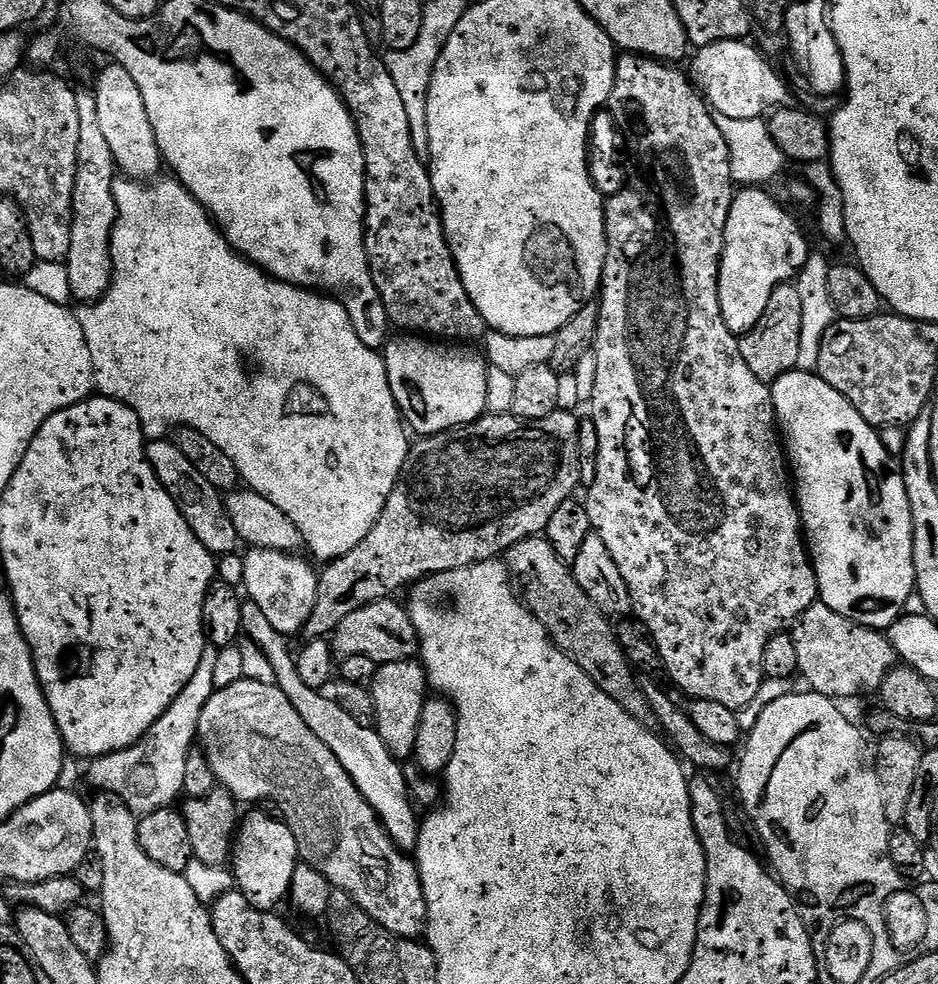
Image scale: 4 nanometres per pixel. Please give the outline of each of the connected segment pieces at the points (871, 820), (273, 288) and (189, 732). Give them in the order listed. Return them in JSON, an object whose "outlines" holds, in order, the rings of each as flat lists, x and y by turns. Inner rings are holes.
{"outlines":[[[793,690,789,696,778,698,778,702,770,702,766,710,762,710,762,718,758,718,756,725,752,727,751,732,747,733,746,743,743,745,744,757,739,757,738,768,740,764,740,777,736,784,740,787,740,800,743,811,748,812,753,819,754,826,761,835,763,842,763,851,768,851,767,863,771,871,775,873,785,890,793,896,797,905,803,909,802,915,804,923,808,925,808,934,812,937,812,949,817,956,821,956,827,948,827,942,830,938,830,930,833,925,842,918,858,918,864,921,865,925,872,924,883,925,884,912,881,911,892,895,901,891,902,877,899,870,890,862,888,853,888,838,890,835,890,825,886,818,884,809,884,795,880,779,876,773,876,762,873,753,870,751,870,744,864,741,864,736,840,713,841,705,833,697,823,696,811,690]],[[118,178,114,182,116,225,112,231,112,284,109,285,106,294,101,300,97,300,95,303,85,303,83,306,75,309,78,322,82,326,82,334,86,334,86,346,90,346,92,383,95,391,99,395,108,396,112,400,117,400,126,406,130,406,130,410,134,410,134,414,138,414,138,422,142,426,145,437,149,441,165,439,169,435,168,424,172,424,171,426,193,428,202,434,206,434,206,438,210,438,210,442,214,442,214,446,218,446,218,450,222,450,226,454,226,458,230,458,230,462,234,462,234,466,240,472,241,481,251,491,262,494,262,498,274,502,274,506,278,506,278,510,282,510,282,514,286,514,286,518,290,518,290,522,301,532,303,547,305,549,308,550,309,548,320,559,320,562,331,562,342,558,346,554,350,554,350,550,354,550,354,546,358,542,362,542,366,538,366,534,370,534,370,530,376,525,376,519,382,514,382,510,388,501,388,495,394,490,394,486,400,477,402,466,408,457,410,447,410,439,408,440,409,433,406,431,406,425,400,415,400,407,394,402,394,394,390,390,390,382,386,374,383,355,377,349,366,346,366,342,362,342,362,338,358,338,358,334,354,330,354,322,350,322,350,314,344,309,343,304,339,300,315,290,299,288,293,284,275,280,267,272,262,271,257,264,252,264,245,256,240,255,240,253,230,247,224,233,212,223,212,217,209,216,208,211,183,188,179,180,175,178,164,179,156,178,151,182,145,182,135,178]],[[237,645,229,647,205,647,200,661,196,663,194,678,182,686,182,694,174,698,174,702,150,726,150,730,134,746,112,752,108,756,97,756,88,768,88,780,94,787,105,793,117,796,120,803,135,812,137,817,150,814,159,808,175,805,181,799,180,791,188,780,190,773,190,753,193,751,200,730,200,715,210,702,212,693,217,688,226,689,234,682,243,679,244,656]]]}

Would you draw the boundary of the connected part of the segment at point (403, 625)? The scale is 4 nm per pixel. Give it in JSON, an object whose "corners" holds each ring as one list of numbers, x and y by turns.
{"corners":[[392,598,379,600,354,610,350,618,342,618,330,637,333,653,340,658,366,654,366,658,374,658,377,666,413,659,420,651,420,639,414,630,409,609,405,605,403,608,402,605,395,604,396,602]]}

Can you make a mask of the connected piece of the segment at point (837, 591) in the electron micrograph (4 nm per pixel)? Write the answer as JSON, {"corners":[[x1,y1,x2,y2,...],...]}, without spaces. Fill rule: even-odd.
{"corners":[[793,370,782,374,777,380,771,381,772,401,776,407,776,422,778,431,782,437,782,443,786,449,786,460,790,465,791,475,794,477,794,495,796,506,800,509,800,526,806,541,808,555,812,562,812,569,818,582,820,591,819,603,830,606,838,614,850,618,867,628,887,630,892,624,905,615,904,607,906,598,916,590,916,575,914,574,914,542,912,541,912,526,910,514,910,501,906,494,906,484,903,482,903,474,898,467,894,456,887,452,880,441,880,433,872,425,858,414,858,410,834,386,830,386,821,376,815,372,802,372]]}

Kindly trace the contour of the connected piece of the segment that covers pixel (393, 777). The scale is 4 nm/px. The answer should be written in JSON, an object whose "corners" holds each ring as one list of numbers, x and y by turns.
{"corners":[[266,614,260,616,260,640,255,647,259,648,264,644,259,651,268,657,268,664,272,667,271,679,276,687,282,690,282,694,286,694,286,698,290,698,290,706,298,710,302,722,306,722,306,726,310,726,310,730,314,730,314,734,318,734,318,738,326,742,334,758,342,762,342,770,350,774,362,798,366,798,366,802,370,802,372,809,379,814,382,826,388,831,393,842,400,847,401,852,411,853,415,849,416,841,420,839,421,821,418,816,416,820,417,809,408,794,401,761,392,755,375,727,351,717,342,710,342,706,335,699,327,700,323,696,325,694,323,691,311,688,302,682,302,677,296,668,297,657,292,652,288,653,288,644,284,640,287,640,285,633,274,630]]}

